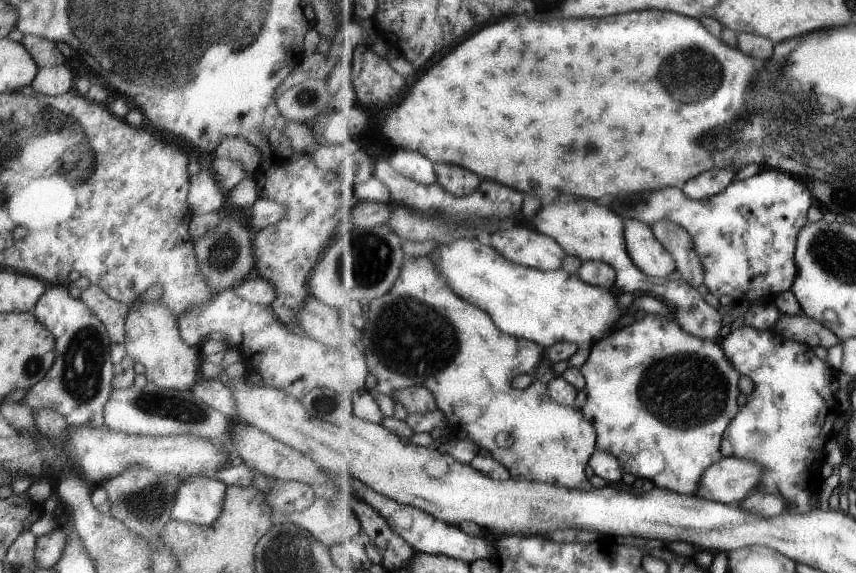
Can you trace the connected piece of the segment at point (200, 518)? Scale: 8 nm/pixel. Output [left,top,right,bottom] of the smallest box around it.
[171,476,227,526]

